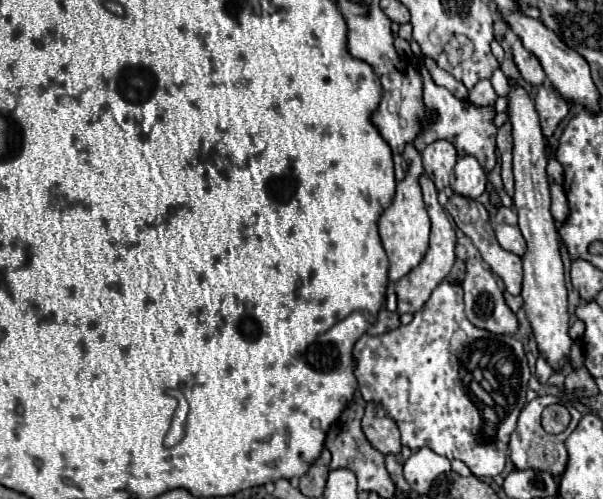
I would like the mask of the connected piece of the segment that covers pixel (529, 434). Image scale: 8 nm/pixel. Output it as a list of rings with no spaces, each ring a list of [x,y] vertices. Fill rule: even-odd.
[[[544,395],[544,397],[536,397],[534,401],[530,401],[520,417],[518,417],[518,425],[510,437],[510,459],[514,463],[516,469],[536,469],[536,471],[548,471],[552,477],[560,477],[566,469],[566,463],[568,463],[568,453],[566,453],[566,447],[564,447],[564,441],[566,437],[576,429],[578,421],[582,419],[582,413],[572,405],[572,403],[566,403],[570,415],[572,415],[572,421],[568,425],[568,429],[560,435],[548,435],[542,425],[540,425],[540,415],[544,411],[544,407],[552,405],[552,403],[562,403],[562,399],[554,397],[554,395]]]

